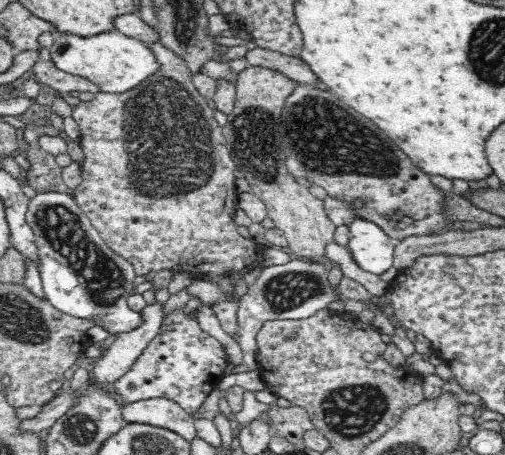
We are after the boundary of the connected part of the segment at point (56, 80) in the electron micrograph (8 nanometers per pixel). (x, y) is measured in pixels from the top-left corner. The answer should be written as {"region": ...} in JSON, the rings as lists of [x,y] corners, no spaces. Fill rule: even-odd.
{"region":[[[37,59],[32,66],[33,78],[39,83],[46,84],[47,87],[56,93],[71,93],[73,91],[90,92],[97,94],[101,89],[90,80],[82,76],[77,76],[68,72],[63,72],[52,60],[43,61]]]}

